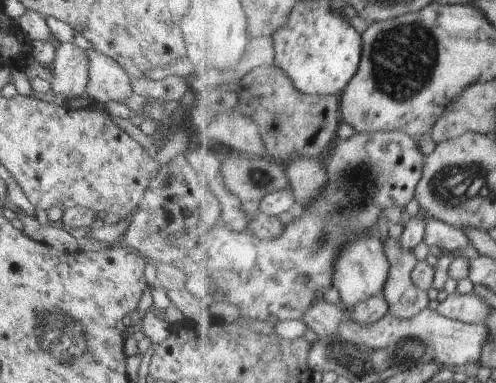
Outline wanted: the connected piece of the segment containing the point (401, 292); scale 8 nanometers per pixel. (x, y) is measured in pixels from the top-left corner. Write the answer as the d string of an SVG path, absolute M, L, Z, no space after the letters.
M387 237L384 250L390 260L390 276L384 296L395 316L410 319L429 306L429 294L412 281L412 270L418 265L413 249L405 248L400 238Z

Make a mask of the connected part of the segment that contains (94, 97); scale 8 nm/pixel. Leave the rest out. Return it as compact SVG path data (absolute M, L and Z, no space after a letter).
M91 48L86 51L88 79L85 94L93 104L107 100L123 103L133 94L127 73L108 56Z

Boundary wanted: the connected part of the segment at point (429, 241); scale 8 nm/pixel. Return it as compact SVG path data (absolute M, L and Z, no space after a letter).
M427 221L425 242L428 246L437 246L442 251L465 250L469 244L473 245L465 231L459 227L438 221Z

